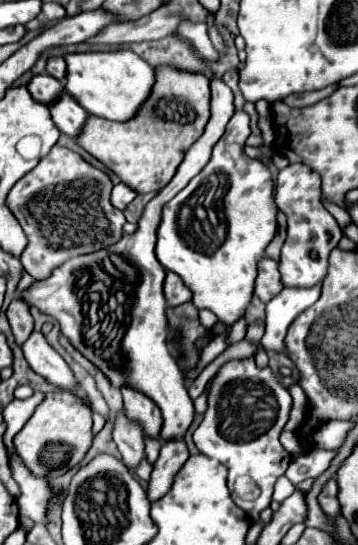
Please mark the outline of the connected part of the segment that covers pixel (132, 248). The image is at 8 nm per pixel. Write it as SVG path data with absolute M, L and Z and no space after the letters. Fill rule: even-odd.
M213 78L211 80L211 118L205 126L203 136L187 150L181 166L177 168L177 174L171 178L171 182L157 192L157 196L145 206L145 212L141 216L139 228L135 234L123 234L119 242L115 242L109 248L101 248L93 254L81 254L77 258L69 258L61 266L57 266L49 278L33 282L27 290L19 294L23 302L29 306L39 308L43 314L53 316L61 332L69 338L69 342L83 352L85 358L89 358L109 380L113 386L121 388L123 384L129 384L135 390L141 390L147 394L163 414L163 428L161 428L161 440L181 440L187 432L187 428L193 422L193 402L187 394L183 372L179 370L175 358L171 356L167 348L167 316L165 316L165 296L163 296L163 278L165 270L155 258L155 232L161 222L161 210L163 206L189 184L193 176L197 176L205 164L211 160L211 150L217 144L217 140L225 134L225 126L233 116L233 92L229 86ZM79 280L91 280L83 288L79 286ZM89 286L105 286L105 292L97 290L97 296L101 298L99 310L95 318L91 316L91 308L87 298ZM101 308L107 308L107 314L103 314ZM113 310L123 310L123 338L119 334L113 334ZM121 342L123 342L123 354L121 354Z

